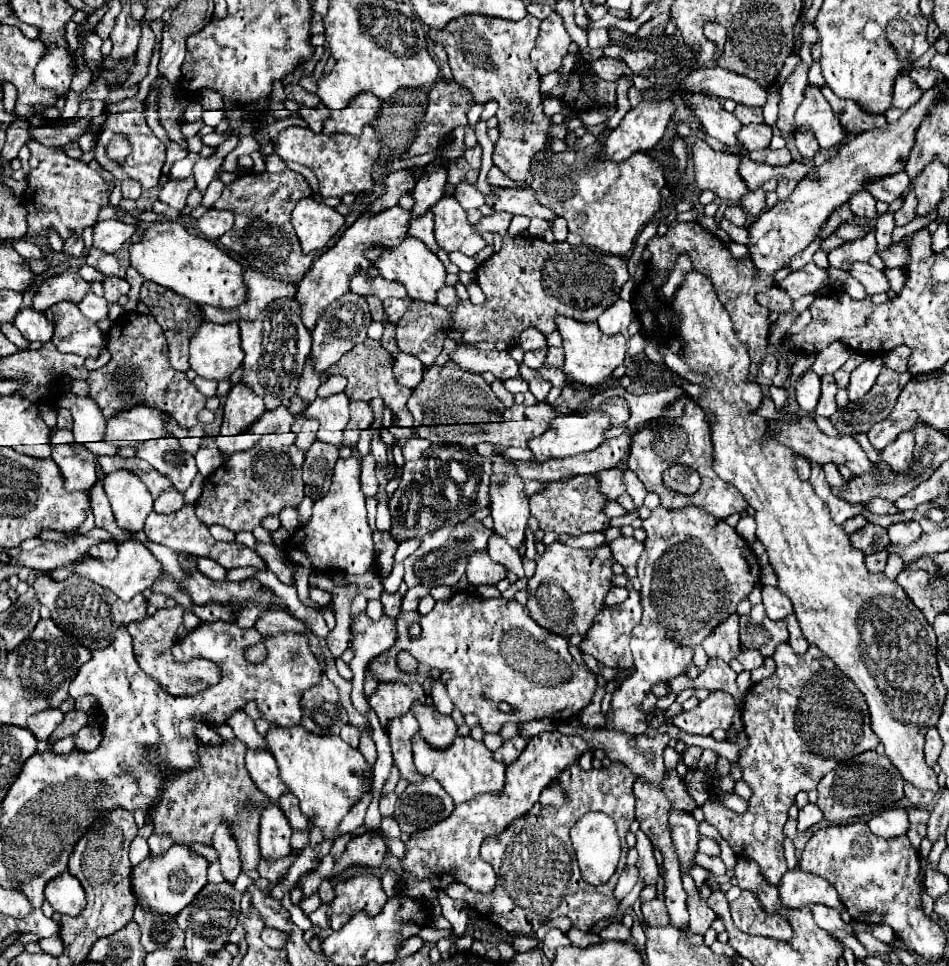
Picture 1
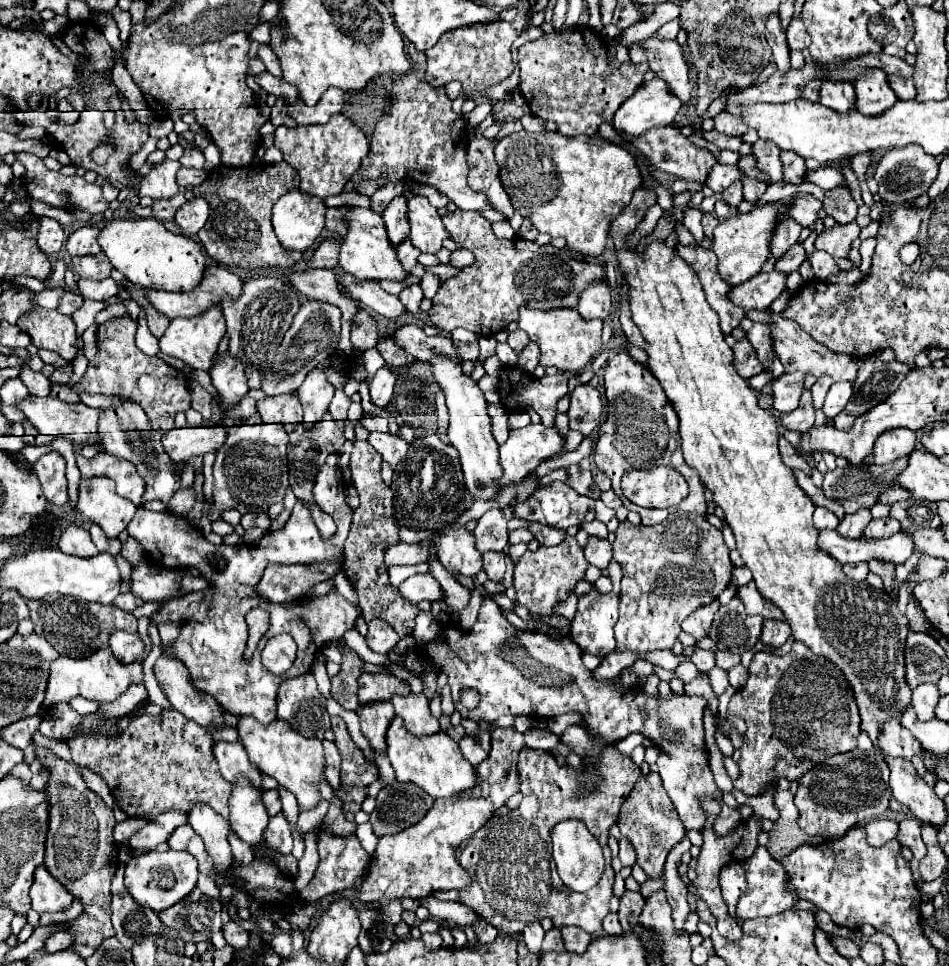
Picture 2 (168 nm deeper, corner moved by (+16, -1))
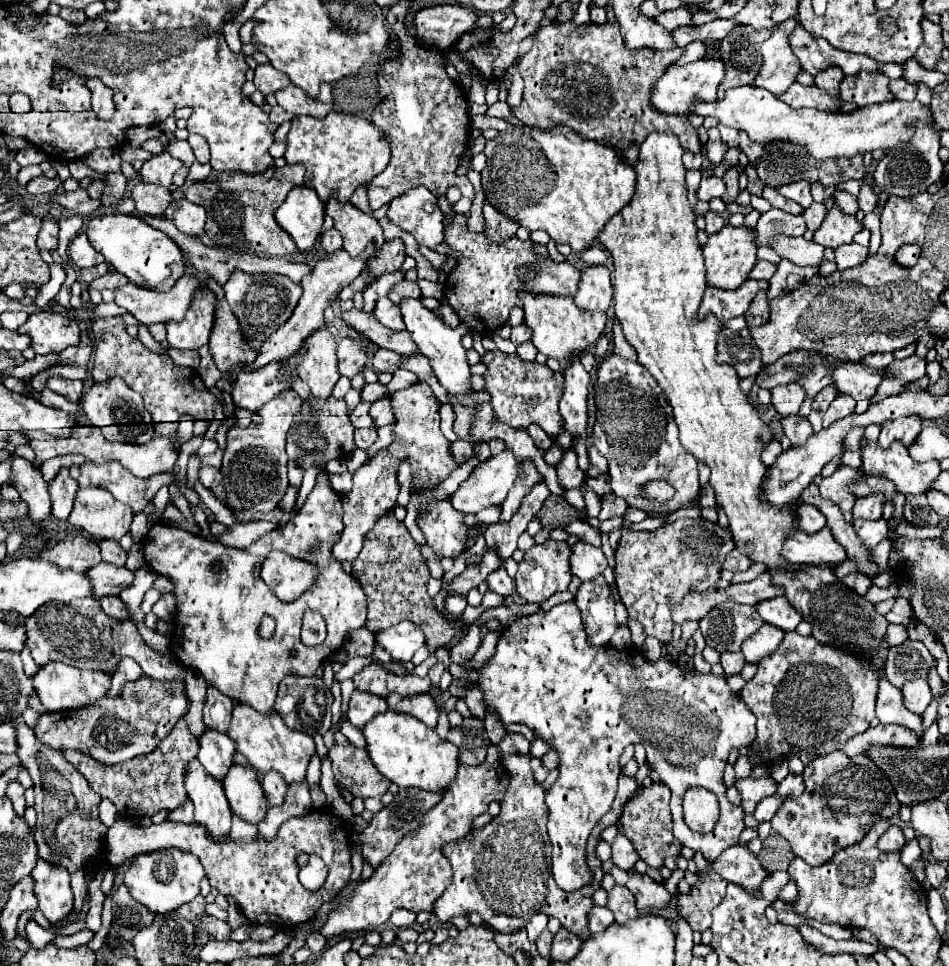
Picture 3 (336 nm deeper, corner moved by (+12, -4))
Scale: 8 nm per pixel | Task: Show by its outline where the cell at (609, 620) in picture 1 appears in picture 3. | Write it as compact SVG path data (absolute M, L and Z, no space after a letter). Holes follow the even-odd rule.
M604 576L582 582L574 596L574 602L582 612L582 622L590 644L594 646L608 644L618 628L618 622L614 618L616 600Z

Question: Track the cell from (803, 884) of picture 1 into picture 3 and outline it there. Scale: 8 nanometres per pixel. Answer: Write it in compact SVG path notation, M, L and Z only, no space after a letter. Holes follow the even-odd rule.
M742 844L730 846L714 862L712 870L726 882L736 882L746 890L756 890L768 872L760 866L760 860Z

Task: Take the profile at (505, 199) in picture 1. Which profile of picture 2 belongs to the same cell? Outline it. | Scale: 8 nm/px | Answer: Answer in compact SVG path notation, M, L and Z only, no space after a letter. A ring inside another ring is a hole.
M410 45L412 71L396 77L392 89L392 105L386 115L376 123L370 139L370 151L362 159L368 179L378 179L380 173L388 175L390 181L416 181L426 183L442 191L464 211L488 211L494 209L482 191L474 191L468 185L468 163L466 145L468 133L466 123L452 111L452 101L444 87L432 87L426 79L426 55Z

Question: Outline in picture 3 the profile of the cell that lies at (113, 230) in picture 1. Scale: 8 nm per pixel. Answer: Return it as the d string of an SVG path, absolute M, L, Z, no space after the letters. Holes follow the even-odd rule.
M78 234L78 236L72 240L72 244L70 244L70 248L68 248L68 254L70 254L70 260L72 260L78 268L92 268L92 266L98 266L98 264L104 262L104 256L98 254L98 252L90 246L86 234Z

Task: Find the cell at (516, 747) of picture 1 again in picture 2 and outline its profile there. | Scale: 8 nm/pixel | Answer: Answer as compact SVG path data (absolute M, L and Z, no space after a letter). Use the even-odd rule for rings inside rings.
M478 731L472 735L466 735L460 741L462 755L476 767L490 755L490 733L488 731Z

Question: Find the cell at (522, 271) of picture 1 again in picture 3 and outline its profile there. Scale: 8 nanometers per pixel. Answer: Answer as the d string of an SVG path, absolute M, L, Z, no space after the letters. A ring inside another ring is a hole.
M458 214L454 224L444 230L446 244L452 250L460 252L456 268L448 274L444 284L444 294L460 322L478 332L494 332L508 322L508 314L518 306L518 294L528 292L546 292L560 296L574 296L578 290L580 270L568 262L554 262L550 256L540 256L532 250L532 244L520 238L510 238L508 242L488 242L484 234L470 232L466 228L466 216Z

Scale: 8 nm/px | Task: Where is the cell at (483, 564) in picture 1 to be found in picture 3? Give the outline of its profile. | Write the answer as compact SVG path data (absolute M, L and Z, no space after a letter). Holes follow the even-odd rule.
M442 500L428 504L428 508L420 512L416 524L436 554L442 558L456 558L464 552L464 542L468 540L468 528L462 524L462 518L462 514L452 510L450 502Z

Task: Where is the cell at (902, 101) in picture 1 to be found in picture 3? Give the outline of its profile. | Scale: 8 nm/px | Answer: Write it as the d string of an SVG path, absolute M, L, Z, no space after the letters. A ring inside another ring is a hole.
M860 72L856 76L844 76L840 82L840 100L854 102L864 108L870 104L890 102L892 92L888 90L888 78L880 72Z

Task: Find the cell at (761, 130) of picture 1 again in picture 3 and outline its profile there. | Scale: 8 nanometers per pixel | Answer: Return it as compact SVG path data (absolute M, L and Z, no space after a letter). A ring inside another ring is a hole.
M710 128L708 130L708 144L706 144L706 156L708 156L708 160L710 162L714 162L714 164L720 164L720 160L724 158L724 154L726 154L726 150L728 150L728 146L720 140L720 134L718 134L718 128Z

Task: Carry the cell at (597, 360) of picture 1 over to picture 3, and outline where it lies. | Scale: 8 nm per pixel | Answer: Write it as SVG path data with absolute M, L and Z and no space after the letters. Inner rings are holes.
M520 294L524 308L524 322L532 328L532 344L538 352L556 358L570 360L572 354L582 352L590 344L594 344L606 324L606 312L602 310L582 310L574 304L570 296L554 296L554 294Z

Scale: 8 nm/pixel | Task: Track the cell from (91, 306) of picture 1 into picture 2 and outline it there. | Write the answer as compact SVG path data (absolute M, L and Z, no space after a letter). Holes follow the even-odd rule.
M56 287L56 289L46 289L46 291L40 291L40 293L36 293L34 301L36 301L36 305L38 305L38 307L58 309L58 305L60 305L60 299L62 299L62 295L64 295L64 293L66 293L66 291L64 291L64 289L60 289L60 287Z

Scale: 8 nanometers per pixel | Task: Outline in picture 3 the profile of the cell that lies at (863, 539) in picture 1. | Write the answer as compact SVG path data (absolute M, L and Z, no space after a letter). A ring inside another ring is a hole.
M870 494L870 496L862 496L856 500L852 514L854 518L864 518L864 520L878 520L882 518L882 508L886 504L884 494Z

